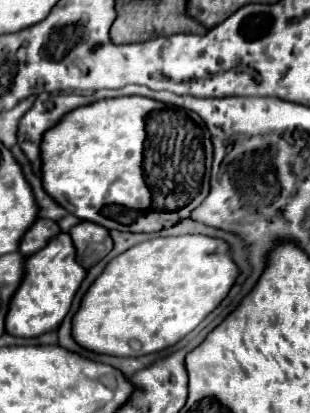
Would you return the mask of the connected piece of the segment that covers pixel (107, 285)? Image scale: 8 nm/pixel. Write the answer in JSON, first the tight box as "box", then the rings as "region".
{"box":[71,234,237,358],"region":[[[189,234],[141,242],[115,256],[89,286],[73,316],[71,336],[95,354],[127,358],[159,352],[199,326],[227,296],[235,276],[237,266],[221,240]]]}

